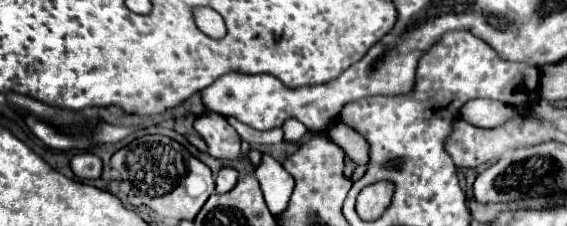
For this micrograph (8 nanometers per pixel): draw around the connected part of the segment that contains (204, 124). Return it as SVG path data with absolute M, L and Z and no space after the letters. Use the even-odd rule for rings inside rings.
M204 110L204 114L194 120L194 130L206 140L210 156L220 158L220 160L234 160L234 158L240 156L240 136L238 136L236 130L226 122L226 118L222 118L220 114L214 114L214 112Z

